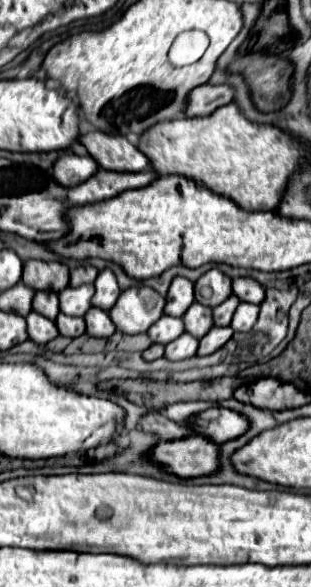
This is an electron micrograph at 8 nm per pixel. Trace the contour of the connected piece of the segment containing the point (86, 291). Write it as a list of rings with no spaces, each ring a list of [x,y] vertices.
[[[81,284],[77,288],[67,286],[59,292],[59,308],[69,316],[85,316],[91,308],[91,298],[95,294],[93,284]]]

